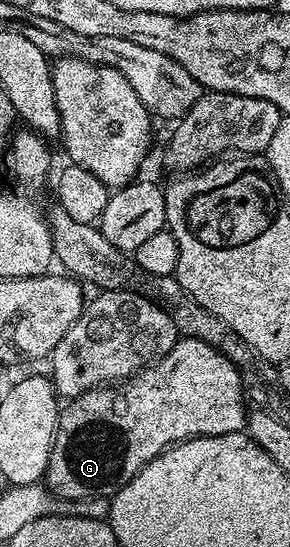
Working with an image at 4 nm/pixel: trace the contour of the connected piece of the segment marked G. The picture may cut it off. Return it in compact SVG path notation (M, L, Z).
M181 336L169 353L135 377L86 391L61 408L46 484L66 499L110 499L170 446L191 437L241 432L249 414L244 405L244 384L234 363L197 337Z

